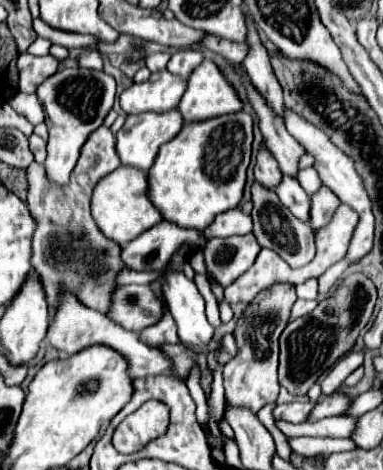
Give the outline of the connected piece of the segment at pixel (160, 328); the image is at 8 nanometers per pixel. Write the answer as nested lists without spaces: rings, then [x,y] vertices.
[[[164,304],[164,314],[160,316],[160,322],[156,322],[156,326],[144,328],[144,332],[140,332],[140,340],[152,348],[162,348],[166,344],[178,344],[178,330],[176,330],[176,322],[170,314],[170,310]]]

